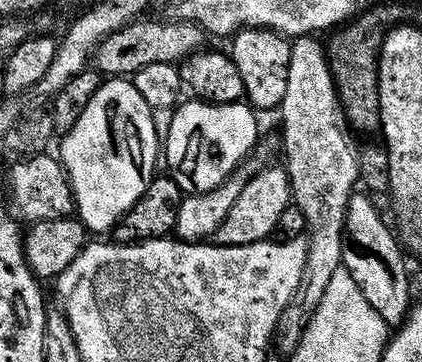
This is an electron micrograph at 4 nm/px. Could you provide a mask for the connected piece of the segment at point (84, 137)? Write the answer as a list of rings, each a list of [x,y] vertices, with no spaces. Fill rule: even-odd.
[[[109,77],[102,82],[99,93],[87,105],[83,117],[71,129],[68,135],[60,140],[61,152],[59,158],[62,167],[69,174],[69,183],[73,186],[73,202],[76,218],[85,226],[86,232],[101,237],[104,231],[112,232],[132,211],[133,206],[147,193],[153,184],[159,163],[159,144],[155,133],[153,108],[143,101],[143,93],[128,78]]]

